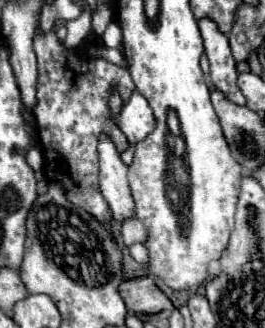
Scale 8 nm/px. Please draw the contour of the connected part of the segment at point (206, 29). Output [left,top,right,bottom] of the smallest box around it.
[199,17,245,105]

